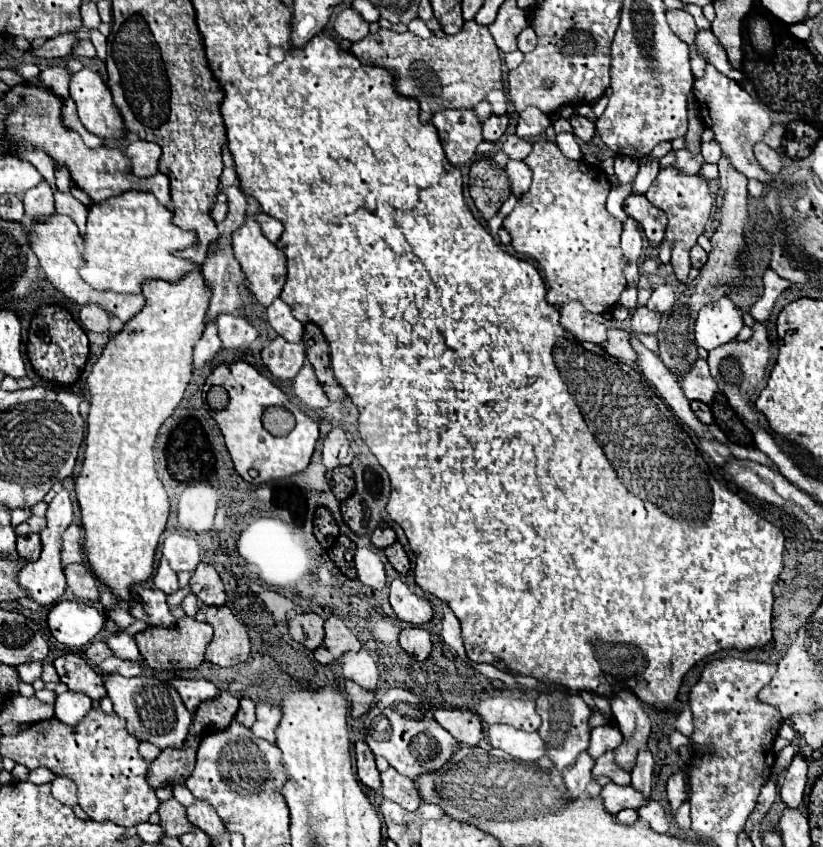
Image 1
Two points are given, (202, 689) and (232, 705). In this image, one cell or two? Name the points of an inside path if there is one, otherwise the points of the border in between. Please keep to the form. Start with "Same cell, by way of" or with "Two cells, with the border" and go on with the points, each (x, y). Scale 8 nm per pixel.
Two cells, with the border (193, 713), (196, 713), (196, 710), (199, 708), (200, 704), (203, 704), (208, 700), (213, 700), (214, 698), (217, 698), (221, 694), (221, 691)

